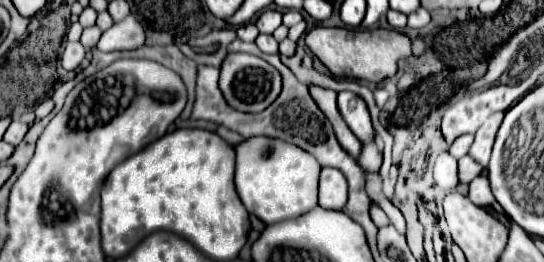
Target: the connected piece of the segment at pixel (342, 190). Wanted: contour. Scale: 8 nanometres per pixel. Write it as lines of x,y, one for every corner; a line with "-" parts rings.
324,167
320,173
320,207
324,209
342,209
348,199
346,177
330,167

